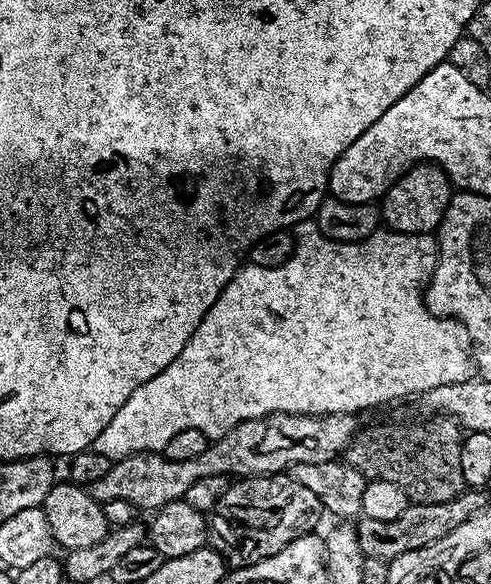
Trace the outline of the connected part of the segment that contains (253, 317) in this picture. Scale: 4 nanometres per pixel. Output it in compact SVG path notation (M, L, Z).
M310 218L295 225L295 251L293 257L278 268L264 268L246 263L238 268L231 282L223 290L221 297L207 310L203 322L191 334L187 346L155 378L151 378L143 386L119 406L119 414L107 422L107 426L99 434L95 445L96 451L101 452L108 460L122 460L140 452L161 452L179 430L194 428L203 430L210 441L226 436L232 428L239 426L244 420L257 420L260 416L272 416L275 412L290 412L296 416L330 416L331 414L360 413L360 408L373 408L384 400L397 400L400 396L424 394L435 386L447 386L460 380L470 379L475 365L471 355L471 341L469 332L452 318L434 316L432 310L426 306L423 289L429 282L437 265L437 238L427 232L394 232L392 230L378 230L373 235L359 242L339 242L327 238L319 230L316 219Z

